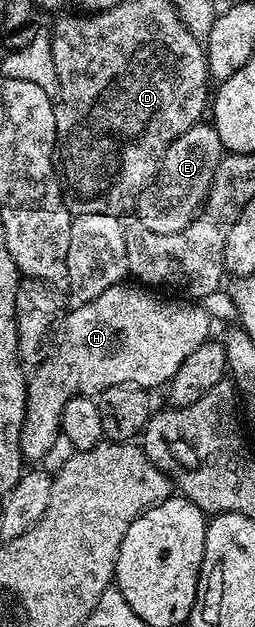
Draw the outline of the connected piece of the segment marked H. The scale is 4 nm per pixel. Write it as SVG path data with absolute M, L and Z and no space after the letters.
M123 281L112 285L112 289L104 289L100 297L92 297L92 301L79 303L61 320L60 338L54 352L33 368L26 385L26 416L20 429L20 449L23 460L40 461L48 449L52 449L52 441L62 429L62 414L64 405L74 395L97 396L105 387L132 383L135 387L153 389L169 384L176 369L184 365L184 361L202 343L211 338L210 315L194 301L178 301L182 303L165 303L161 294L147 289L142 285L129 287L129 282Z

